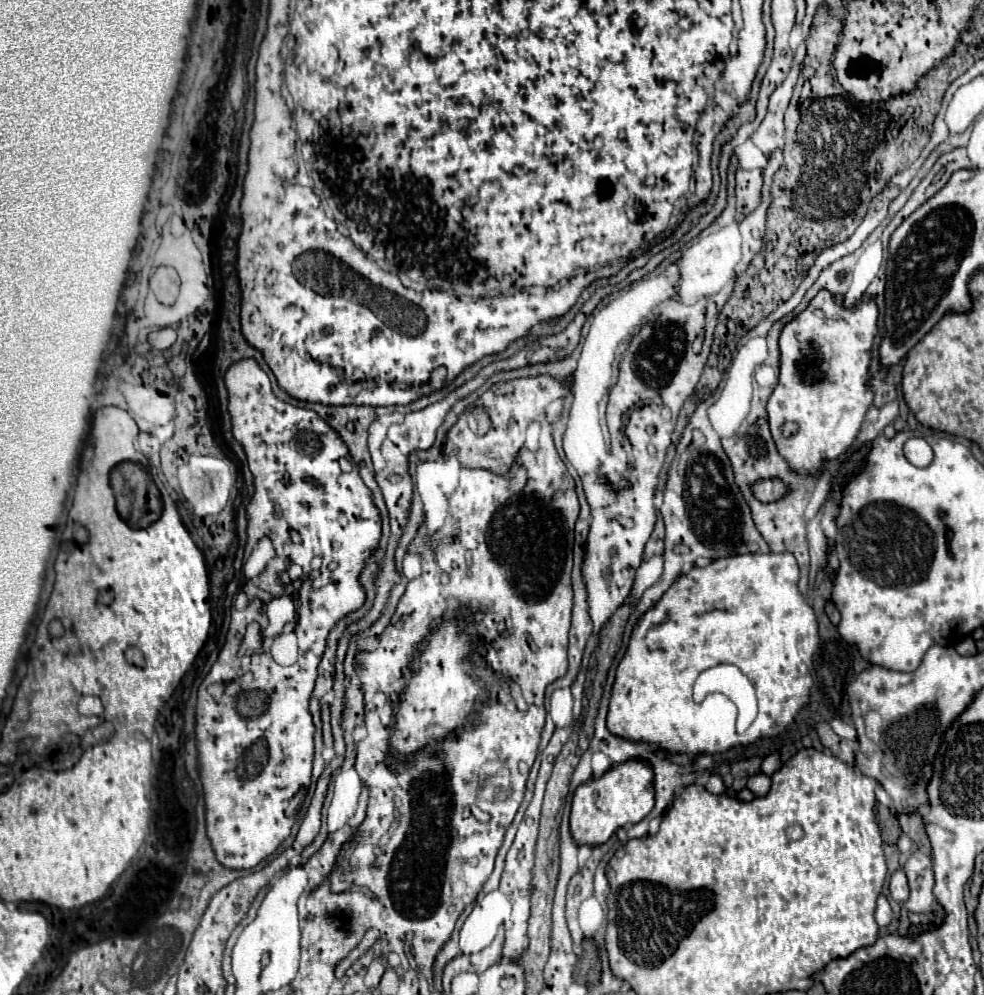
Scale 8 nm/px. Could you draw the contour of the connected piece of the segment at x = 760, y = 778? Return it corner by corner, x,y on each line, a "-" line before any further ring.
759,773
759,775
753,775
749,781
747,781
747,789
751,789
757,797
763,797
771,787
771,779
765,775
765,773

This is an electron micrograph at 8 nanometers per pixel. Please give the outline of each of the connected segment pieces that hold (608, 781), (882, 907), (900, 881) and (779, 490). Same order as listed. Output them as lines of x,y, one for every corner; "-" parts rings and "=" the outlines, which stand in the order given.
627,761
611,767
603,777
577,787
571,805
571,837
577,845
603,845
619,827
639,823
655,805
653,771
647,761
=
879,895
877,897
877,911
875,911
875,919
877,919
877,925
885,927
891,923
893,919
893,911
889,907
889,901
885,899
885,895
=
899,869
891,875
891,881
889,881
889,893
891,893
891,899
897,901
897,903
903,903
907,897
909,897
909,885
907,885
907,877
905,873
=
769,479
769,481
757,481
753,485
753,491
759,501
769,503
769,501
777,501
779,497
783,497
787,487
779,479

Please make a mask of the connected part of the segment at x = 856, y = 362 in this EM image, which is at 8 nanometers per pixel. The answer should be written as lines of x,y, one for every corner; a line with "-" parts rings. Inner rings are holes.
823,289
803,313
785,325
779,339
781,375
769,397
767,413
777,451
795,473
819,475
825,461
837,459
855,441
873,401
865,383
877,315
877,305
869,297
857,301
855,307
845,307
-
789,421
797,425
797,431
783,435
783,425

